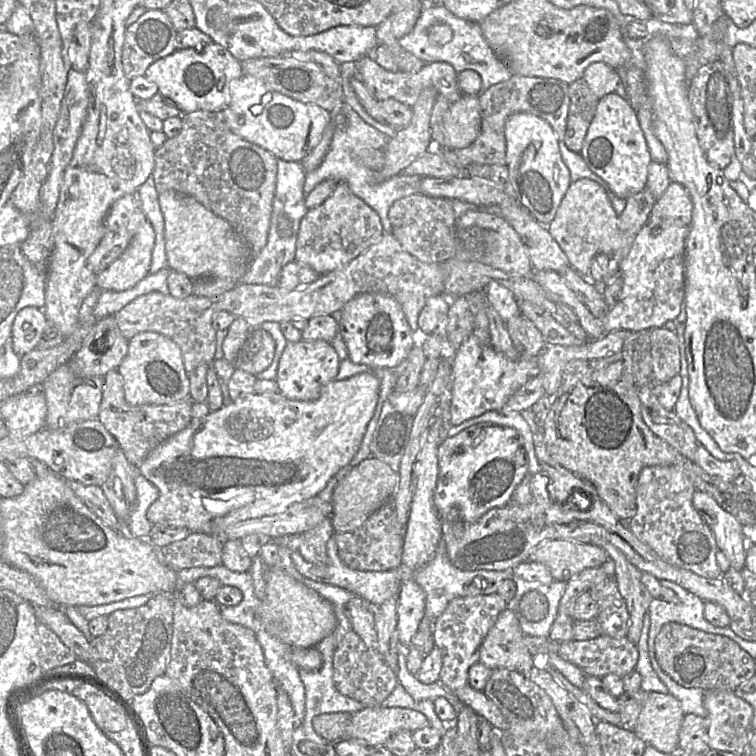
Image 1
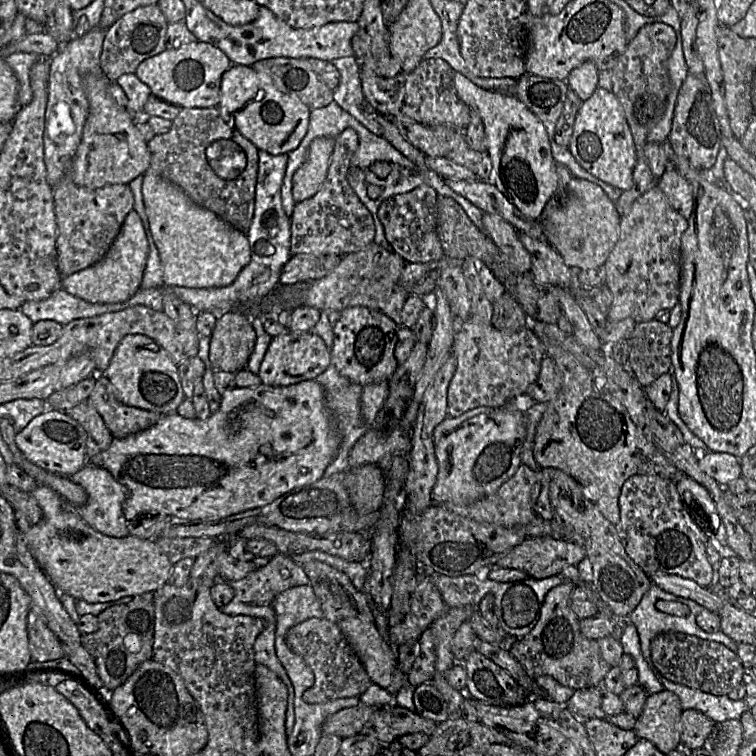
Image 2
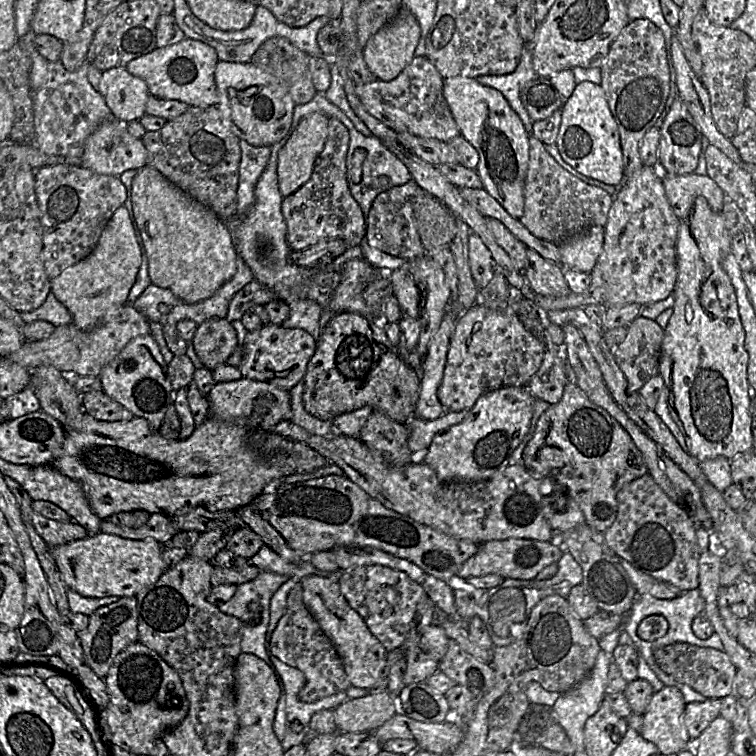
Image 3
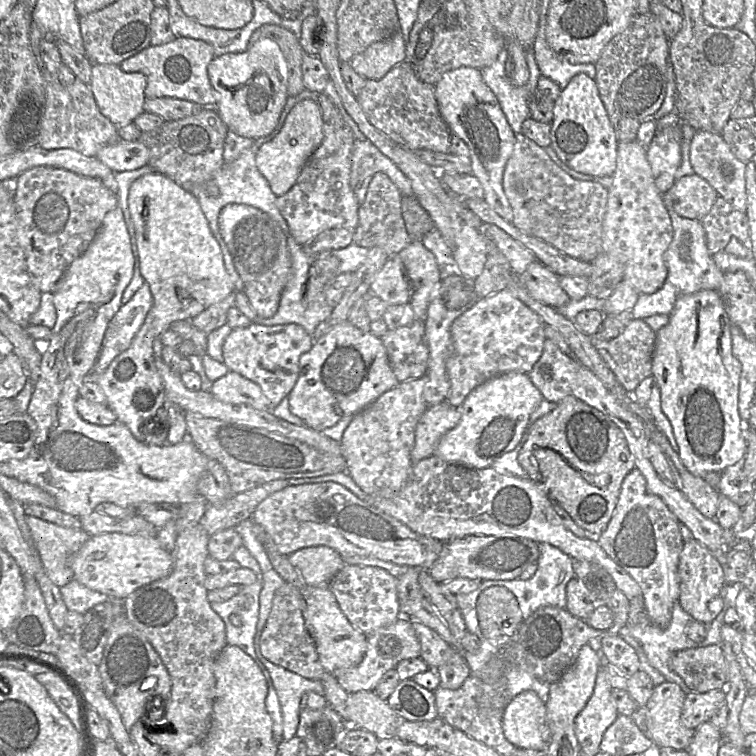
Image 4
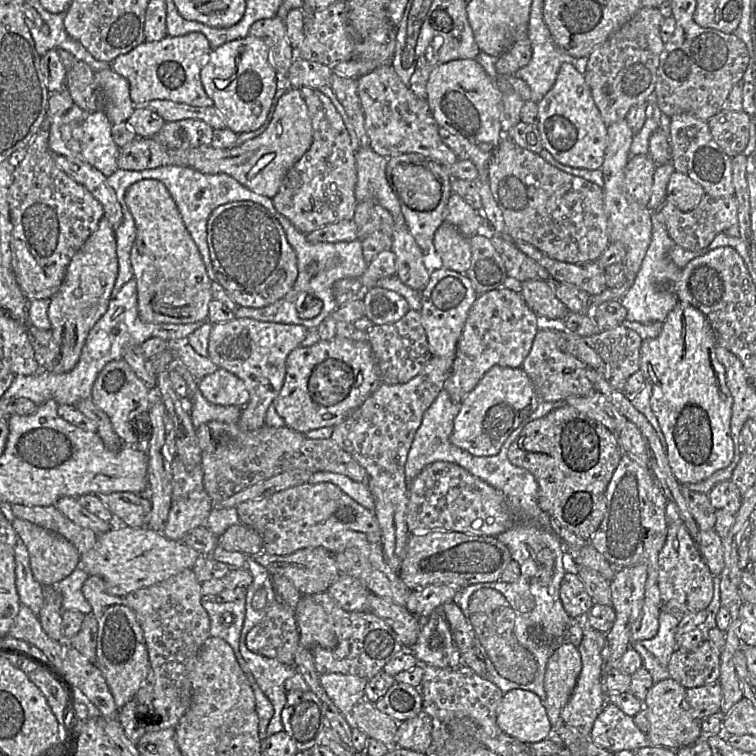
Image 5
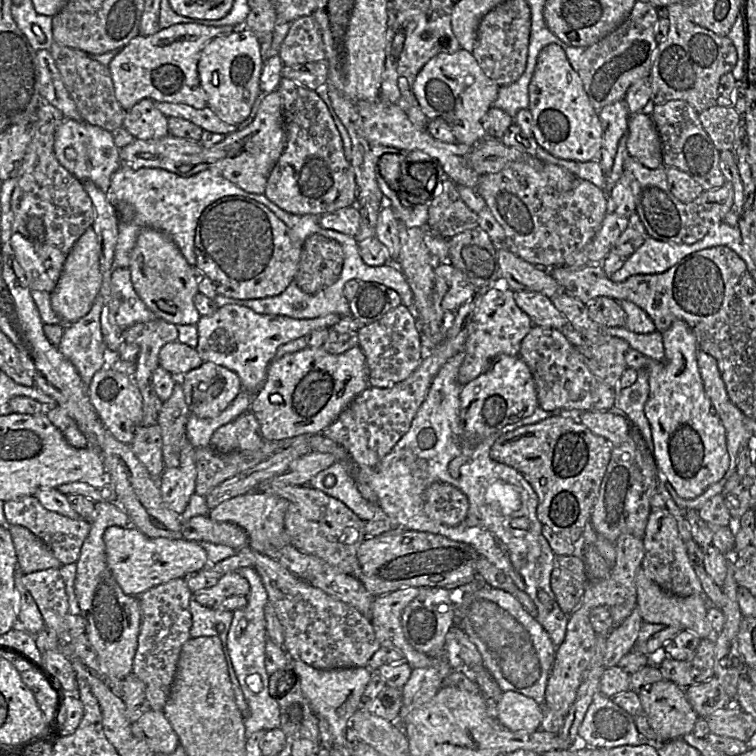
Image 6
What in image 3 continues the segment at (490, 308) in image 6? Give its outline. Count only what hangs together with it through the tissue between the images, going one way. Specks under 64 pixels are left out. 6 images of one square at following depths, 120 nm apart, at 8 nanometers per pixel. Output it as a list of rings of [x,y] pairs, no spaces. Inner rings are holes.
[[[477,303],[469,310],[463,312],[458,317],[455,323],[454,330],[450,339],[449,349],[447,352],[443,378],[437,391],[437,397],[445,411],[459,412],[464,411],[464,409],[471,409],[476,403],[476,401],[485,393],[498,390],[504,387],[527,387],[530,379],[537,372],[541,365],[544,356],[544,351],[545,348],[543,344],[537,338],[535,338],[529,331],[526,330],[526,328],[520,322],[518,317],[512,311],[511,304],[505,311],[495,311],[483,306],[481,303]]]

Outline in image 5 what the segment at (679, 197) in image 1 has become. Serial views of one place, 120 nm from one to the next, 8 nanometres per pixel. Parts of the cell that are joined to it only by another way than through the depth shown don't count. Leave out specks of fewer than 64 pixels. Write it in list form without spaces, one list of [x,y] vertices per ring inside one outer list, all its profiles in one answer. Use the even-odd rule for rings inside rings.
[[[676,170],[671,174],[667,187],[667,200],[679,210],[683,212],[693,210],[705,194],[703,187],[687,174]]]

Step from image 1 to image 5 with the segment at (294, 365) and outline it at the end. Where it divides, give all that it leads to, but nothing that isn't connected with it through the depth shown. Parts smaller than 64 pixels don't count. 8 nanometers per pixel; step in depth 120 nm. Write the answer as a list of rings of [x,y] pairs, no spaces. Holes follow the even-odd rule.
[[[238,318],[212,325],[208,342],[208,357],[219,368],[224,368],[243,380],[249,401],[241,408],[237,424],[243,430],[253,431],[265,424],[268,408],[278,396],[285,380],[286,359],[289,353],[300,347],[309,330],[303,325],[262,322],[252,318]]]

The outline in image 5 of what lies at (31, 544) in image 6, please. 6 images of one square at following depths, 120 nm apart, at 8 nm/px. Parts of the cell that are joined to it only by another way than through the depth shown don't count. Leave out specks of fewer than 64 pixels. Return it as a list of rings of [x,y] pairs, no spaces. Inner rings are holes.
[[[20,518],[12,526],[28,549],[32,573],[42,586],[56,586],[80,564],[77,548],[63,536]]]

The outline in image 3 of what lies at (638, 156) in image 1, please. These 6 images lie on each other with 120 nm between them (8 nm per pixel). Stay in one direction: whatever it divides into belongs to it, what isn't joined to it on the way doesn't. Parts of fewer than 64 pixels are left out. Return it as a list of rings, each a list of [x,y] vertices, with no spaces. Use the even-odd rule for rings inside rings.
[[[589,81],[577,83],[572,95],[564,101],[561,114],[561,124],[555,145],[563,160],[584,176],[612,186],[619,186],[624,177],[620,135],[601,86]]]

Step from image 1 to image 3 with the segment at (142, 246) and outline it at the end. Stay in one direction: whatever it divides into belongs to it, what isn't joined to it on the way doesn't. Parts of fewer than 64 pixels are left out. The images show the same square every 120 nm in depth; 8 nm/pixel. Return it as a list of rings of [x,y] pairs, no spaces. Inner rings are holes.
[[[119,207],[106,224],[89,256],[65,269],[51,280],[51,293],[72,315],[72,324],[83,331],[110,321],[128,301],[142,263],[133,224],[128,210]]]

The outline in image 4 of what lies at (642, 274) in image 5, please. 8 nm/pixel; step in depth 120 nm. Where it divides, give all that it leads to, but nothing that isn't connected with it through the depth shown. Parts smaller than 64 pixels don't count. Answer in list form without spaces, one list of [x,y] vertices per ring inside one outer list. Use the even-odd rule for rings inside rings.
[[[668,209],[673,226],[673,239],[664,253],[667,278],[660,289],[652,294],[639,294],[631,310],[634,319],[645,319],[656,314],[670,315],[680,295],[693,294],[703,289],[718,290],[723,272],[717,267],[706,246],[706,234],[700,221],[687,219]]]

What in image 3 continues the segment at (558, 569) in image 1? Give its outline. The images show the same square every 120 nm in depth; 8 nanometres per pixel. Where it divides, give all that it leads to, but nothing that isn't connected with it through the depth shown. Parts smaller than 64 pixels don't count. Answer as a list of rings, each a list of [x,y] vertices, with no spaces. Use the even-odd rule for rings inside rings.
[[[524,538],[491,540],[479,544],[477,552],[458,570],[456,576],[469,577],[495,574],[503,579],[532,580],[545,567],[557,563],[565,550],[556,541],[538,541]]]

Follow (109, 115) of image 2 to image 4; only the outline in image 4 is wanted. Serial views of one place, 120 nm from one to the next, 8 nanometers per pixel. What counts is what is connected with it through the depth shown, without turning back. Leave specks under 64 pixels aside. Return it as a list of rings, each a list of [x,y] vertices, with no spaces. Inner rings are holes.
[[[139,141],[117,142],[102,147],[96,158],[115,173],[140,169],[148,165],[149,151]]]

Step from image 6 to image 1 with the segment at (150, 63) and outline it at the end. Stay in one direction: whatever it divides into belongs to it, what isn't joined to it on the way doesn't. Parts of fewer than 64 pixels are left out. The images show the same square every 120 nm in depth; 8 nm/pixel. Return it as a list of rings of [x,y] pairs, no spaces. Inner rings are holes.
[[[210,43],[202,48],[176,49],[171,54],[153,62],[146,70],[144,77],[158,86],[159,94],[175,104],[181,113],[197,110],[223,111],[228,104],[229,83],[243,75],[241,62],[226,48]]]

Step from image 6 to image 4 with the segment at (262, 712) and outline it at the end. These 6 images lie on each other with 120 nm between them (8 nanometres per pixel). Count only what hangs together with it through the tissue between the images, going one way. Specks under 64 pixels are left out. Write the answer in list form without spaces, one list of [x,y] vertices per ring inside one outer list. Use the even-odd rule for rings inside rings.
[[[258,654],[261,660],[256,662],[268,671],[273,687],[278,695],[283,721],[282,739],[290,740],[296,735],[299,724],[301,700],[304,694],[315,692],[322,694],[323,685],[320,680],[309,680],[295,672],[287,670],[265,659]]]

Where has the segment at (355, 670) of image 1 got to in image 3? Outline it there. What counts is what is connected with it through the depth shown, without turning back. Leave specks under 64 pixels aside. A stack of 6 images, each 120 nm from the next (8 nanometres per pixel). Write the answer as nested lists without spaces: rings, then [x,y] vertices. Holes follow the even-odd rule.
[[[300,580],[297,581],[297,586],[289,592],[287,609],[272,633],[269,652],[285,664],[303,672],[306,684],[300,690],[298,698],[302,702],[313,703],[339,692],[345,692],[351,687],[351,683],[332,641],[304,605]]]

